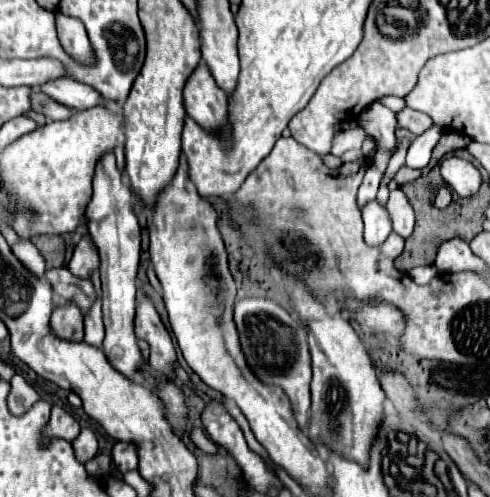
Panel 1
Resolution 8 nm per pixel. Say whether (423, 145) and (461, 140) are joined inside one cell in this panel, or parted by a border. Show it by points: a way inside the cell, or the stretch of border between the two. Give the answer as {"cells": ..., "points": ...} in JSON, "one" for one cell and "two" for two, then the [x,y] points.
{"cells":"two","points":[[426,168],[429,166],[435,145],[437,145],[437,143],[441,140],[441,137],[446,133],[446,131]]}

